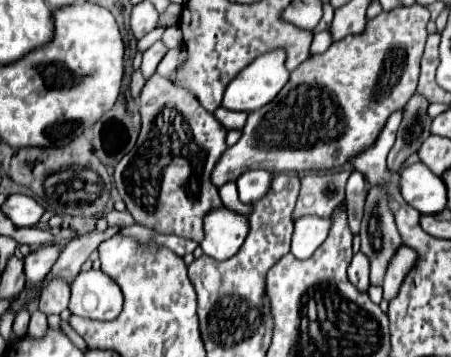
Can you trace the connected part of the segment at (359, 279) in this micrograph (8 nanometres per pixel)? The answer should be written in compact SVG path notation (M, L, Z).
M355 253L351 265L349 265L349 281L357 285L357 289L369 289L369 257L365 253Z

